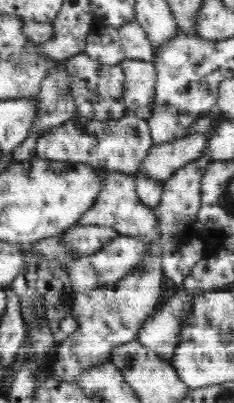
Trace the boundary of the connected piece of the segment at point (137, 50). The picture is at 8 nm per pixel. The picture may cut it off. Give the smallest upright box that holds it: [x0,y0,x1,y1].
[118,20,155,61]

